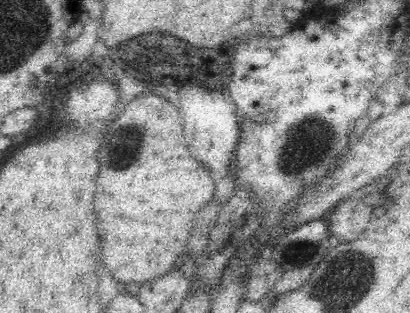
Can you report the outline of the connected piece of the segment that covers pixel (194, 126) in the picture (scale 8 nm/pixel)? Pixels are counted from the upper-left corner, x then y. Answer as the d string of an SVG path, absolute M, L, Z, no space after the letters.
M182 85L178 91L178 99L180 111L184 113L184 133L188 147L192 149L192 157L196 157L196 161L206 165L210 171L218 171L226 177L230 171L230 159L234 159L232 151L236 149L240 133L234 117L236 110L232 99L227 92L208 91L202 85Z

